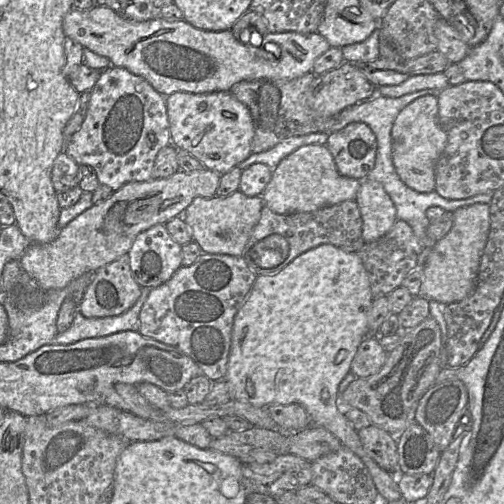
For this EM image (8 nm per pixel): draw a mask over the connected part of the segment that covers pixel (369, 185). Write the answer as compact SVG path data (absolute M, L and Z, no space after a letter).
M361 181L355 201L362 218L365 243L374 242L391 230L397 220L396 208L380 183Z

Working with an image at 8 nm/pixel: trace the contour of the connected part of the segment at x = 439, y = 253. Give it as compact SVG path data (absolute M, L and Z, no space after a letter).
M477 203L461 207L453 213L453 226L449 233L435 242L421 269L423 282L420 296L449 305L469 297L475 290L481 256L487 243L490 230L489 204Z

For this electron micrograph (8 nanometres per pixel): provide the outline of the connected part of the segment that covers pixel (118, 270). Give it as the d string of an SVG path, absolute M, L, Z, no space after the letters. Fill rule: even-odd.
M126 254L92 274L78 311L86 318L117 316L131 308L140 295L141 287L133 279Z

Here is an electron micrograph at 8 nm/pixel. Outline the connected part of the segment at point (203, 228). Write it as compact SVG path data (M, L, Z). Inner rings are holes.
M237 190L228 196L196 197L183 211L192 238L207 254L241 256L264 206L261 196L249 197Z

